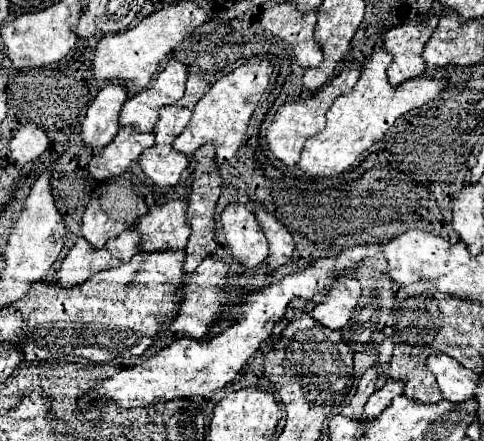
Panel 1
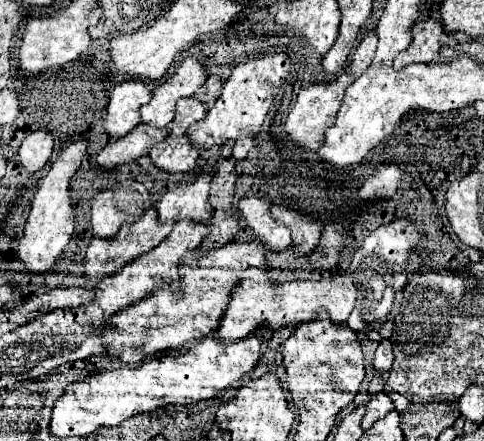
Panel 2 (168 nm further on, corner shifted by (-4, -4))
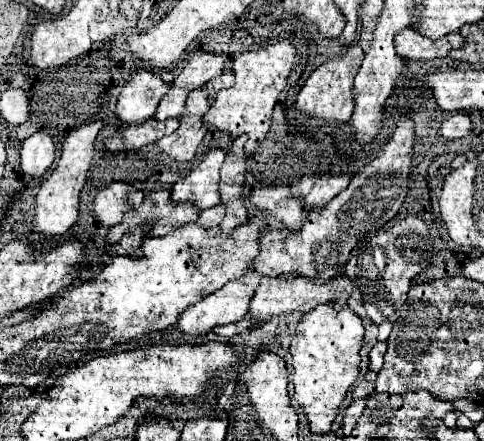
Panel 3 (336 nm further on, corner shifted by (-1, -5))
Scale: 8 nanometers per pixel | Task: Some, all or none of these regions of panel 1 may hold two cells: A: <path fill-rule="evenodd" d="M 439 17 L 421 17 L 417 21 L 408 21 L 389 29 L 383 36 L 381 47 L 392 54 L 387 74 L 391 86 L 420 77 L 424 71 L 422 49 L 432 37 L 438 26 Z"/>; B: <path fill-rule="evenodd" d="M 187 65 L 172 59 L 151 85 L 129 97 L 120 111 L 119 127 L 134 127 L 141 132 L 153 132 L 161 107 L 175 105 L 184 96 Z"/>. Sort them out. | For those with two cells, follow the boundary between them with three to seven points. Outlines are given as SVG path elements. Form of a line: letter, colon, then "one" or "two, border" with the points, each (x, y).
A: one
B: one

